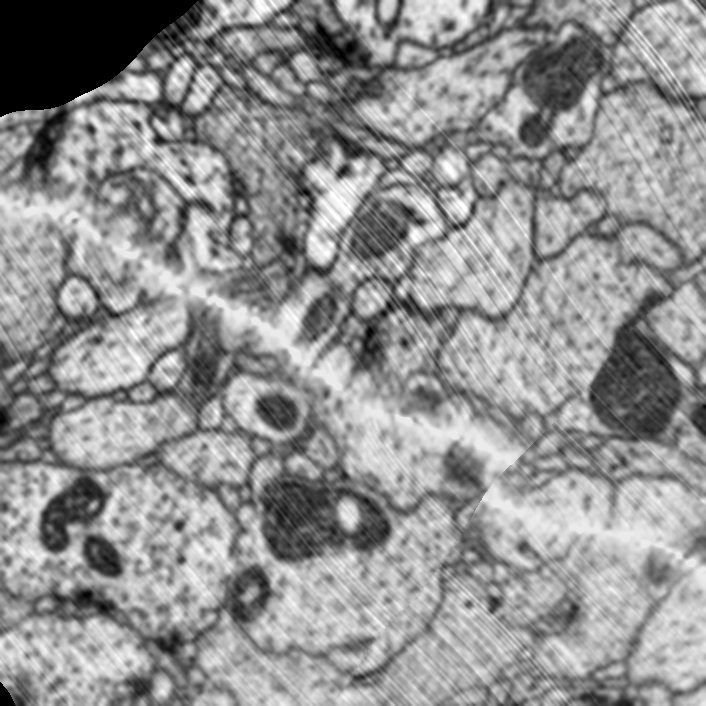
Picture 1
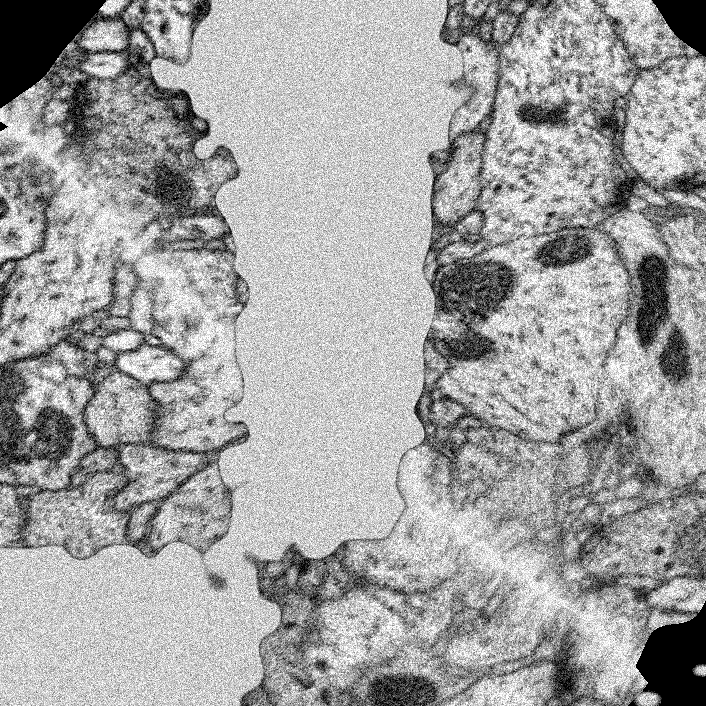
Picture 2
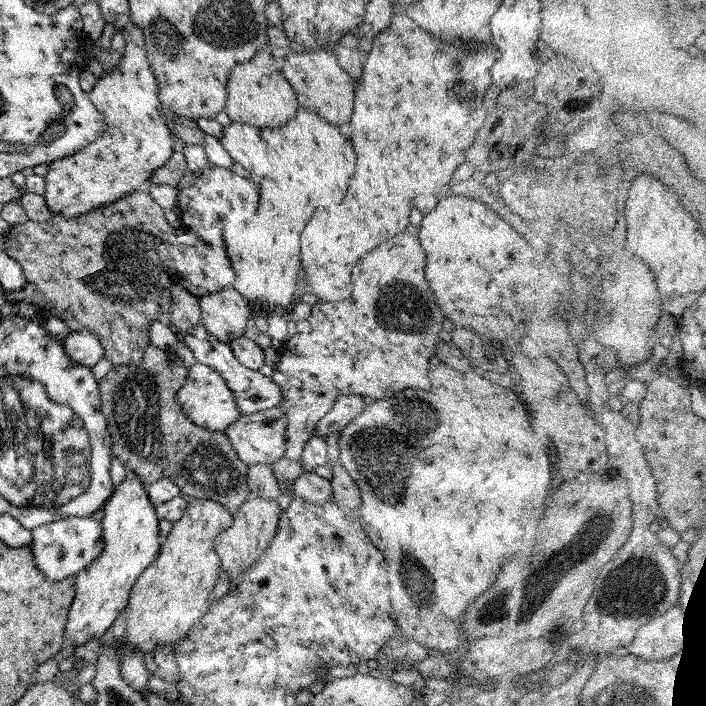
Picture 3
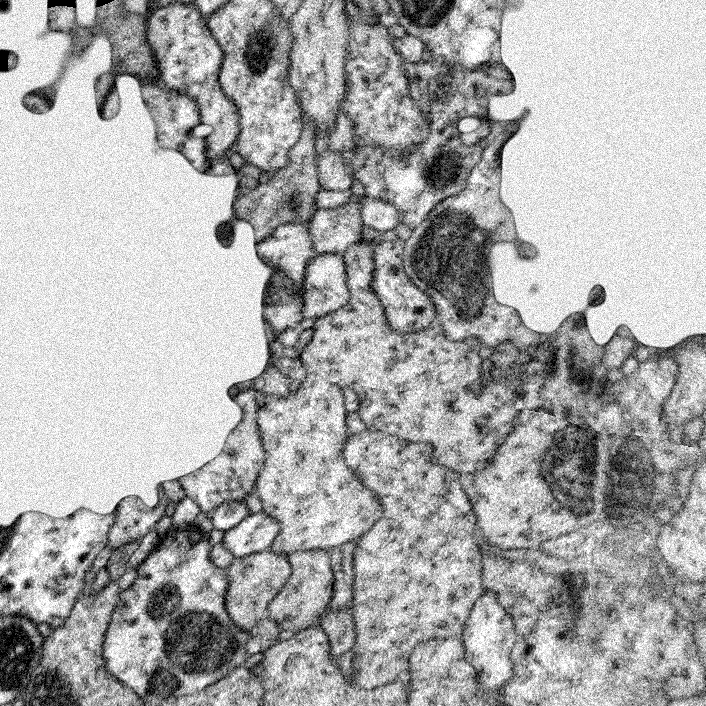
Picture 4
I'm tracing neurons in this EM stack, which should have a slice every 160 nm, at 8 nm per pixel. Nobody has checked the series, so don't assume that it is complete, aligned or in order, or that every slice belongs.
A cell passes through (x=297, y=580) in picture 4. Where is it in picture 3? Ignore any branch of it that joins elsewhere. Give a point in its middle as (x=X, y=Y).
(x=320, y=84)

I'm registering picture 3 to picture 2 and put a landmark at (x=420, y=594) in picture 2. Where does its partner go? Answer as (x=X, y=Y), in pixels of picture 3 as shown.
(x=523, y=229)

